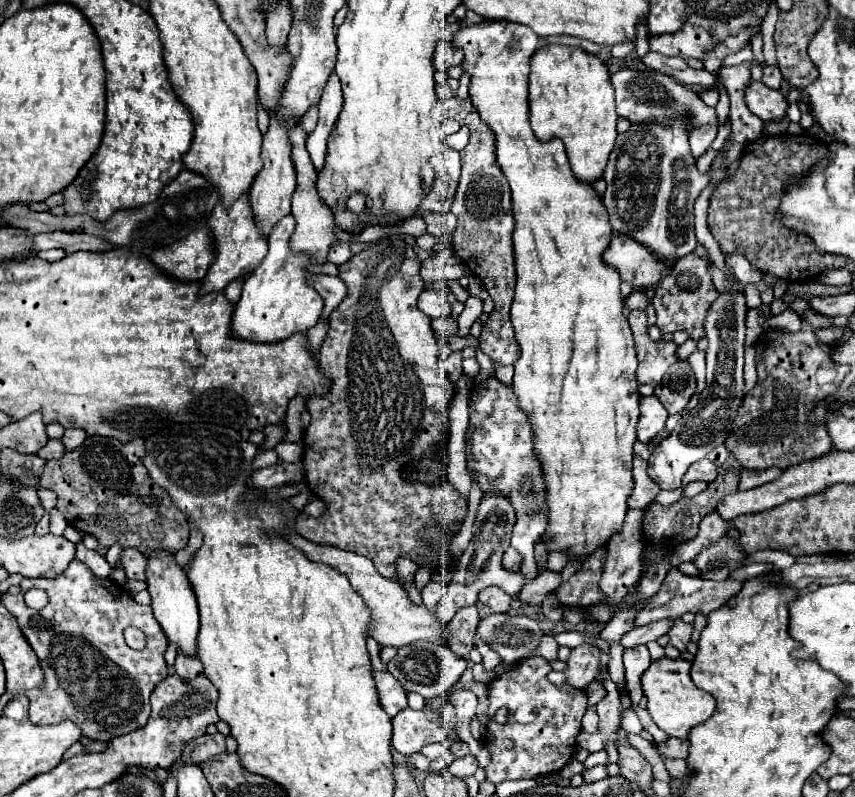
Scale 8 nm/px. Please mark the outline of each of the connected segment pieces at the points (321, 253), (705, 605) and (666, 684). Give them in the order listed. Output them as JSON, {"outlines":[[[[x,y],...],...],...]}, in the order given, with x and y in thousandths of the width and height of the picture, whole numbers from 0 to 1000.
{"outlines":[[[[347,157],[347,162],[343,162],[343,169],[338,167],[338,177],[343,177],[343,207],[345,207],[345,217],[347,217],[347,237],[343,242],[340,250],[340,270],[347,277],[347,285],[343,290],[343,297],[338,302],[338,310],[345,317],[359,317],[364,322],[364,327],[368,330],[382,330],[382,317],[389,307],[396,305],[396,300],[392,297],[392,275],[387,262],[380,257],[380,252],[375,252],[368,227],[371,227],[371,212],[357,187],[357,177],[359,177],[361,167]]],[[[787,711],[780,719],[780,724],[778,724],[778,729],[775,729],[775,734],[771,739],[771,744],[745,769],[743,784],[750,787],[750,784],[757,784],[757,782],[778,777],[778,774],[794,777],[804,767],[829,772],[832,767],[841,764],[841,759],[848,759],[853,752],[857,752],[857,747],[862,747],[867,742],[867,734],[869,734],[869,729],[862,729],[862,726],[853,726],[848,731],[841,731],[841,729],[825,729],[825,726],[806,724],[806,721],[799,721],[794,714]]],[[[773,824],[771,829],[761,832],[761,837],[750,849],[752,872],[757,875],[757,892],[761,902],[768,907],[768,912],[778,917],[782,925],[804,927],[806,915],[827,905],[836,892],[836,877],[827,867],[820,867],[813,862],[813,857],[808,854],[806,839],[808,839],[808,832],[796,824],[792,827]]]]}

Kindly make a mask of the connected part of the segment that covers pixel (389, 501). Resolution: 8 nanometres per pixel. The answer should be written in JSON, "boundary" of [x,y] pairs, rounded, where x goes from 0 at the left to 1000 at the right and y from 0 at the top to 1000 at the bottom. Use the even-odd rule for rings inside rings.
{"boundary":[[[450,300],[396,332],[394,348],[404,353],[406,370],[387,393],[385,415],[373,443],[375,468],[387,478],[387,486],[378,498],[359,501],[366,526],[354,548],[357,604],[361,616],[380,631],[380,644],[375,649],[352,644],[345,654],[345,666],[352,674],[432,699],[441,716],[457,729],[464,726],[464,699],[469,694],[478,696],[490,711],[518,716],[520,709],[516,704],[527,694],[530,674],[537,666],[532,659],[544,651],[549,634],[523,601],[516,609],[478,609],[469,598],[474,581],[488,578],[488,573],[502,573],[516,553],[520,558],[525,556],[525,511],[532,498],[532,483],[511,450],[513,433],[504,413],[504,400],[488,388],[488,375],[497,363],[490,348],[490,332],[492,327],[481,307]],[[506,659],[516,659],[525,674],[511,689],[492,674],[492,666]]]}

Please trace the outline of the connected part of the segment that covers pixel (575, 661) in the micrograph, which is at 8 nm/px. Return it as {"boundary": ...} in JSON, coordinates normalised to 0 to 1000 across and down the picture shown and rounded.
{"boundary":[[[689,809],[673,812],[663,827],[663,839],[658,842],[663,857],[670,859],[673,864],[684,867],[687,859],[701,844],[701,822],[703,817],[698,812],[689,812]]]}

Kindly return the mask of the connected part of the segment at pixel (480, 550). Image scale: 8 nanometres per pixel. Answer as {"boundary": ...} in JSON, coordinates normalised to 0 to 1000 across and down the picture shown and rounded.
{"boundary":[[[565,621],[560,639],[558,639],[556,659],[553,659],[553,676],[549,679],[544,694],[532,706],[532,714],[535,714],[532,724],[523,734],[523,744],[513,757],[511,769],[513,769],[516,779],[525,782],[530,777],[530,772],[535,769],[535,764],[558,757],[558,747],[572,734],[586,737],[598,749],[605,747],[612,739],[612,721],[607,716],[605,719],[591,716],[588,709],[586,709],[586,699],[588,699],[591,689],[595,686],[602,654],[605,654],[605,649],[602,649],[602,639],[600,639],[595,624],[591,624],[591,621]]]}

